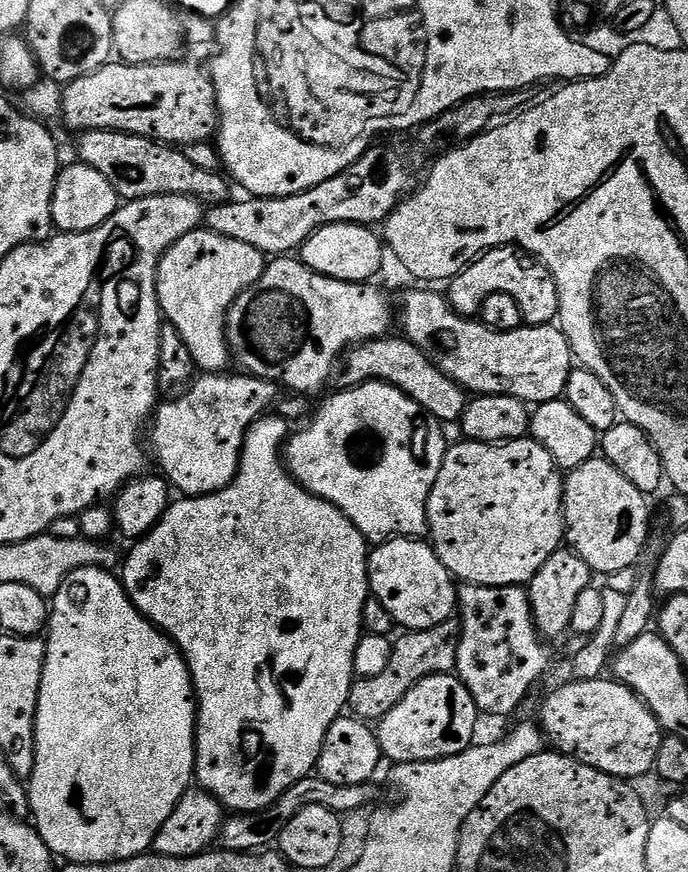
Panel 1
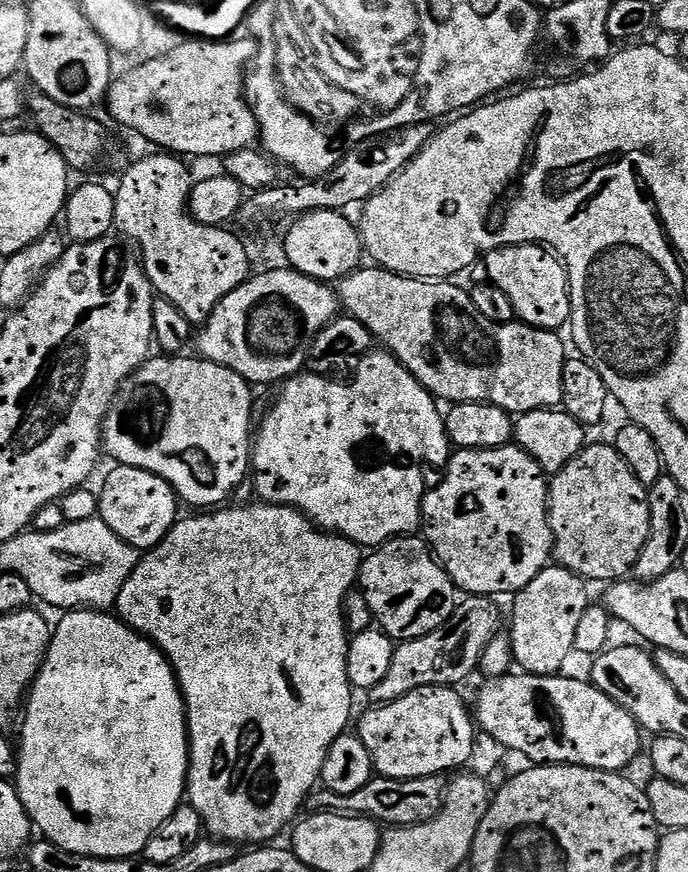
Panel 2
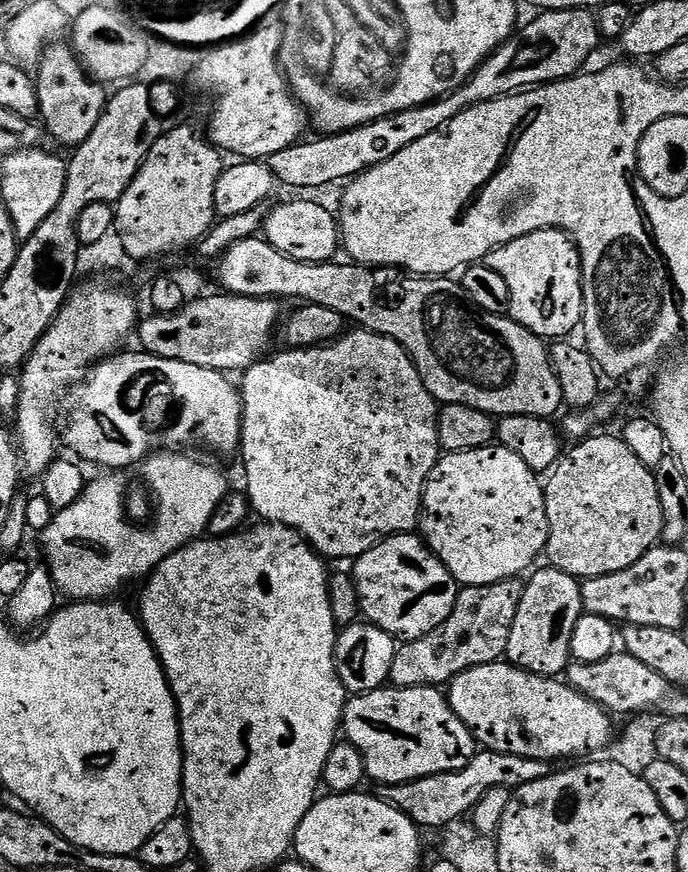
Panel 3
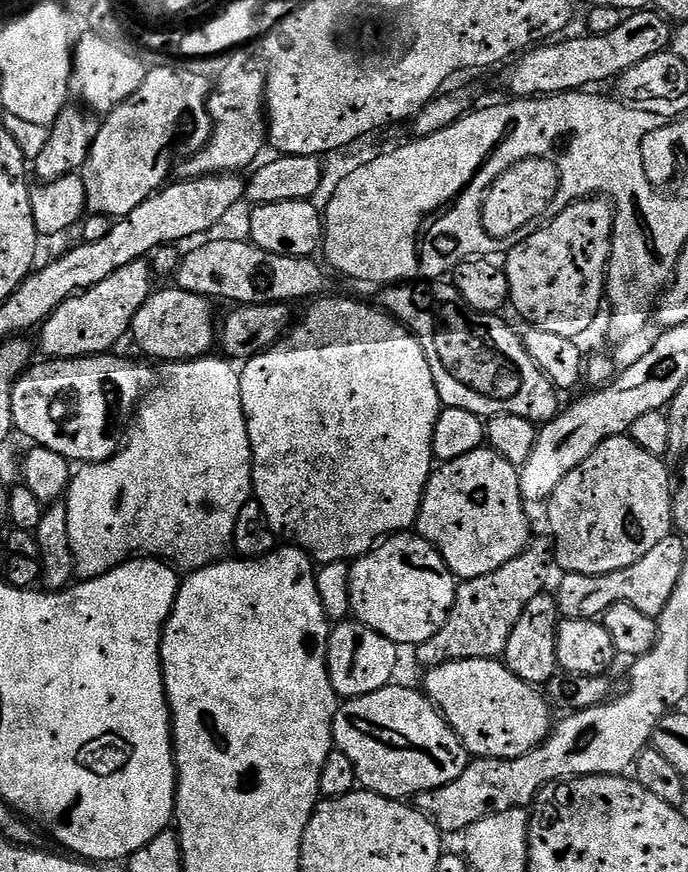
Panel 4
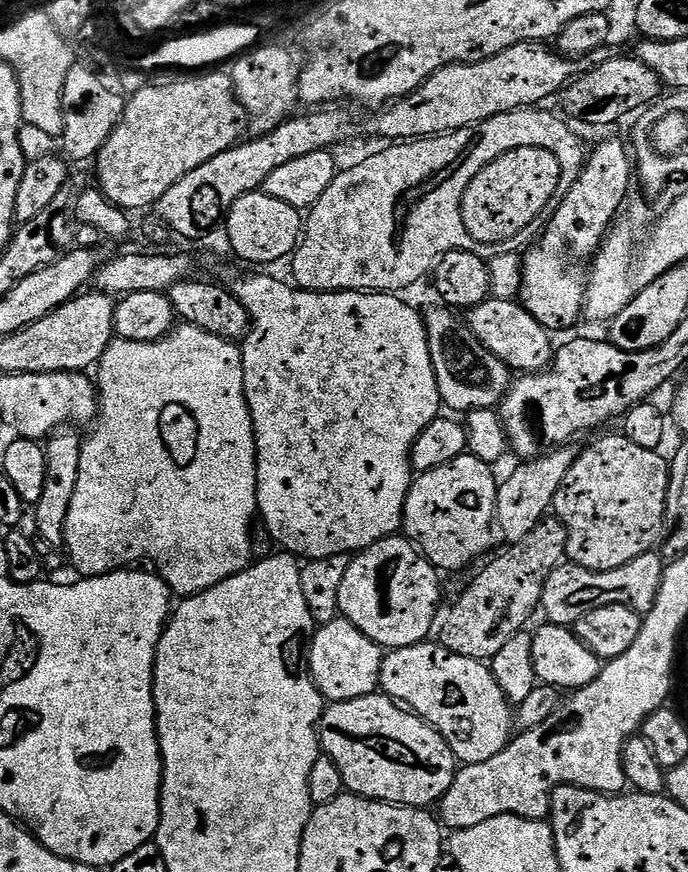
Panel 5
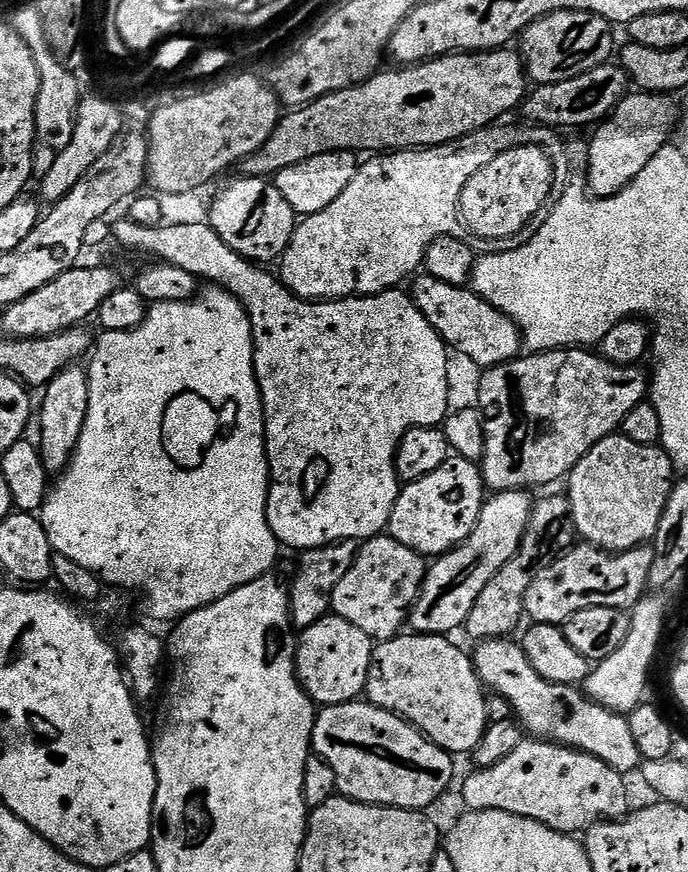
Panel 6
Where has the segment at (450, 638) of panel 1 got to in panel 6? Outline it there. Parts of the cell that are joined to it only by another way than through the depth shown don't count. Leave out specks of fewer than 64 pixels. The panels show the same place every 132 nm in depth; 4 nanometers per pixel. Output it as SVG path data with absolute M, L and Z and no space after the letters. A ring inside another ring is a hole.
M567 495L544 496L532 505L530 522L526 526L526 534L522 538L516 556L486 582L486 590L478 594L474 602L474 610L470 610L466 632L473 636L473 641L499 640L513 635L512 631L525 619L524 603L526 590L530 590L530 582L538 578L540 571L550 566L569 548L577 543L578 533L574 526L574 518L570 510Z

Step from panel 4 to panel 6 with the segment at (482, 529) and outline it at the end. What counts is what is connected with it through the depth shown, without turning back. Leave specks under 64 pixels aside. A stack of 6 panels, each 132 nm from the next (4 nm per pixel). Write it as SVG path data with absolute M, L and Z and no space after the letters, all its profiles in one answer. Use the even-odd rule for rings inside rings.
M449 455L448 461L438 466L434 474L426 474L426 478L418 478L401 487L400 497L390 514L387 535L425 558L445 556L472 533L485 499L481 469L466 458Z

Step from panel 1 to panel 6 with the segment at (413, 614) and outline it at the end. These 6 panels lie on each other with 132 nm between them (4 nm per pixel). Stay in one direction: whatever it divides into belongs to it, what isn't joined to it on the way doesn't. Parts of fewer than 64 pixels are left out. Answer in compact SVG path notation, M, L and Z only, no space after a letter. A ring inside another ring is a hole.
M390 535L373 536L359 545L354 566L350 566L346 578L334 586L332 612L358 626L358 630L372 637L373 641L391 640L401 635L403 628L400 627L408 624L408 613L420 596L425 571L425 557L402 546L402 542Z

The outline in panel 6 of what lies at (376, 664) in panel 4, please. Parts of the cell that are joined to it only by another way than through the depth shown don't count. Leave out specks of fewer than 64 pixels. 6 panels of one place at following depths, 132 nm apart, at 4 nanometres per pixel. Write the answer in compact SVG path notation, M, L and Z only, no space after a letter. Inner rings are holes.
M335 614L324 616L299 633L296 645L296 679L317 705L351 704L368 687L374 641L358 626Z

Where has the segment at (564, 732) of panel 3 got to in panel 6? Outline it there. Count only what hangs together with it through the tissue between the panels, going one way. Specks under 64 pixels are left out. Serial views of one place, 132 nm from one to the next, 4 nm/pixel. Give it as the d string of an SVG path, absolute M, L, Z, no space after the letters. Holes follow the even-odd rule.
M401 634L377 643L372 650L366 700L367 703L377 704L378 707L393 712L395 716L401 716L447 752L472 754L475 753L478 742L482 742L482 734L489 725L486 714L488 696L485 685L480 683L480 675L476 673L473 657L469 653L467 656L458 645L451 644L448 640L451 639L447 635Z

